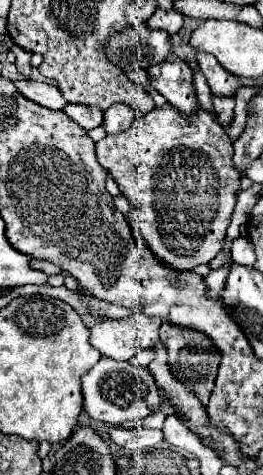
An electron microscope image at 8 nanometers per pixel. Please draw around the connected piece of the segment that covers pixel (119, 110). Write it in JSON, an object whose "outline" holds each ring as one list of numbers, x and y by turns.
{"outline":[[113,103,105,111,103,127,107,129,107,133,121,133,131,127,135,117,137,117,135,111,131,111,131,107,127,107,127,103]]}

